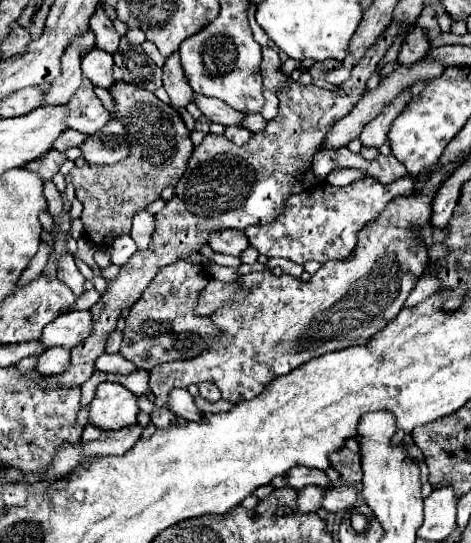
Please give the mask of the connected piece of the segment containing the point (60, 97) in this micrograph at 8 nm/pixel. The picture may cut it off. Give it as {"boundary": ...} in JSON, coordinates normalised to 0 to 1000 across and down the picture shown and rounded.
{"boundary":[[[193,59],[176,63],[172,70],[155,74],[155,81],[138,92],[134,99],[134,136],[113,147],[108,166],[96,177],[91,195],[121,195],[121,192],[142,192],[146,180],[172,162],[176,155],[176,136],[172,136],[172,96],[185,88],[197,88],[202,66]]]}

